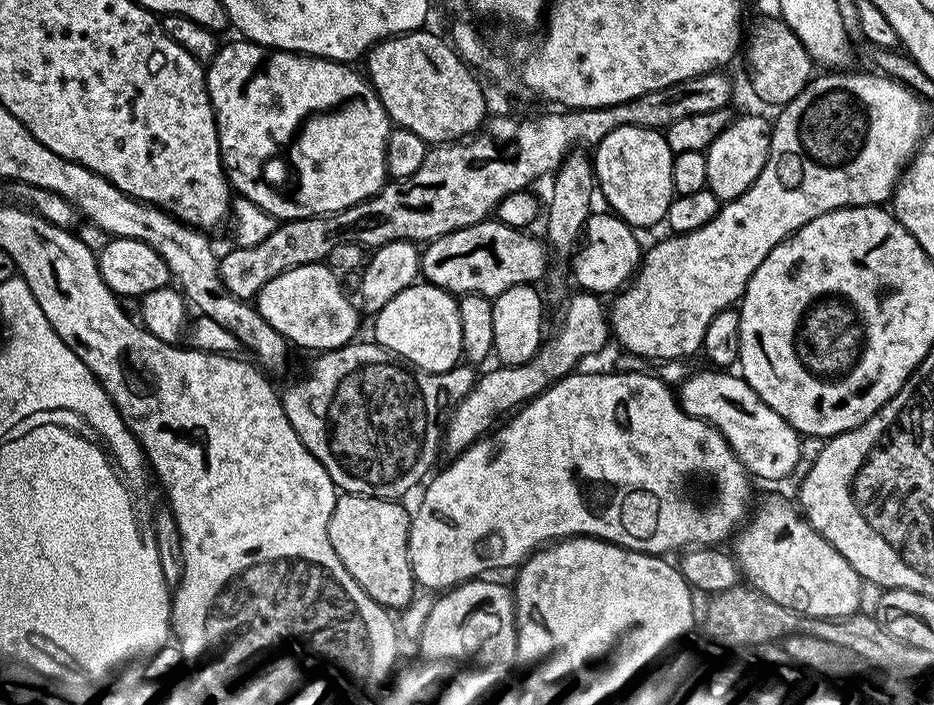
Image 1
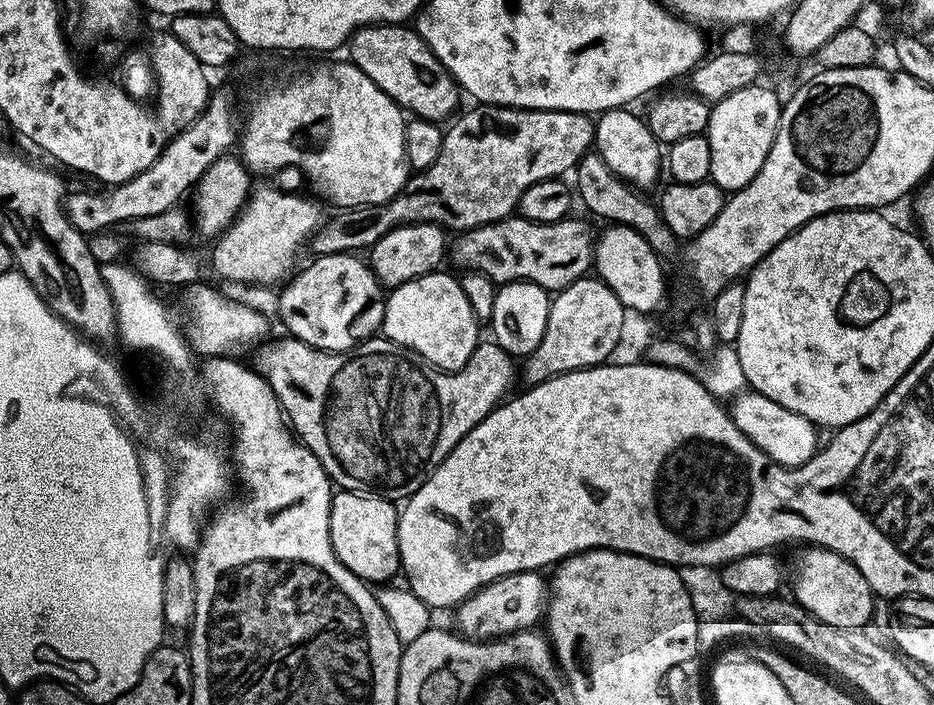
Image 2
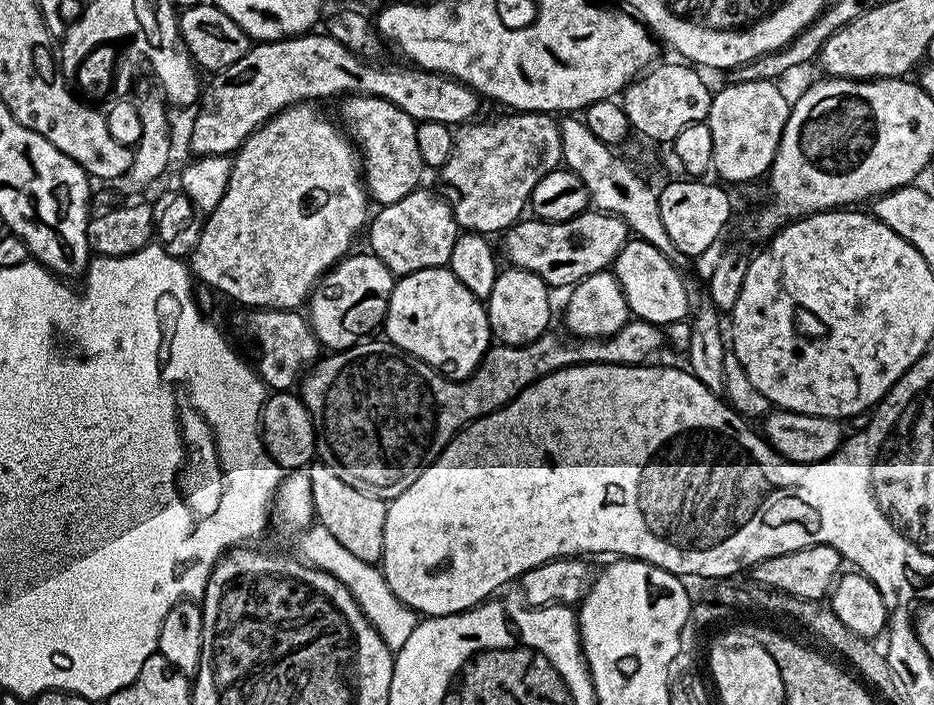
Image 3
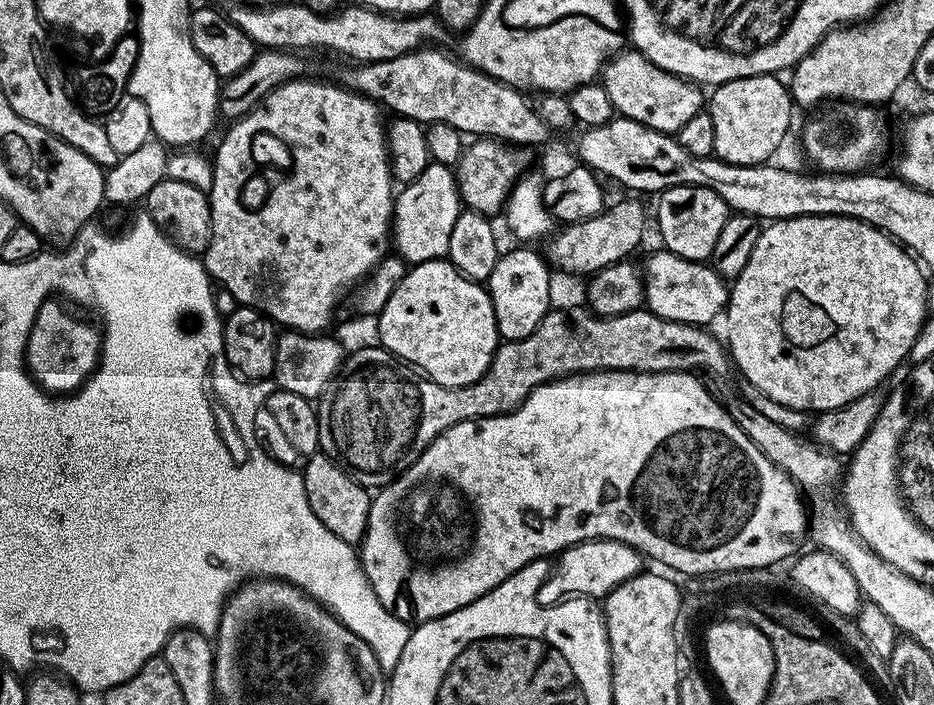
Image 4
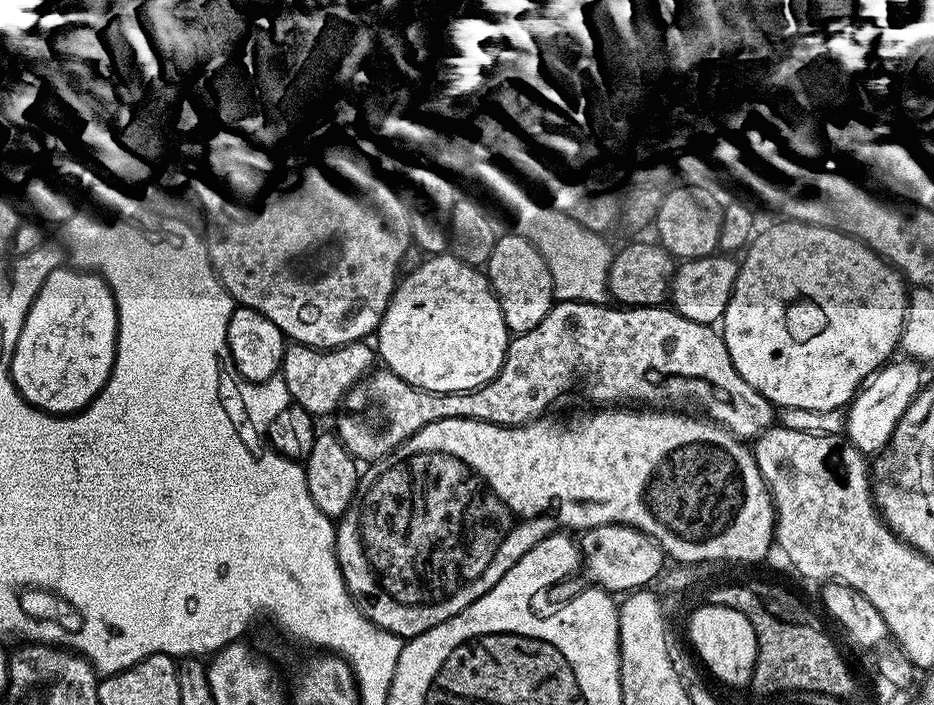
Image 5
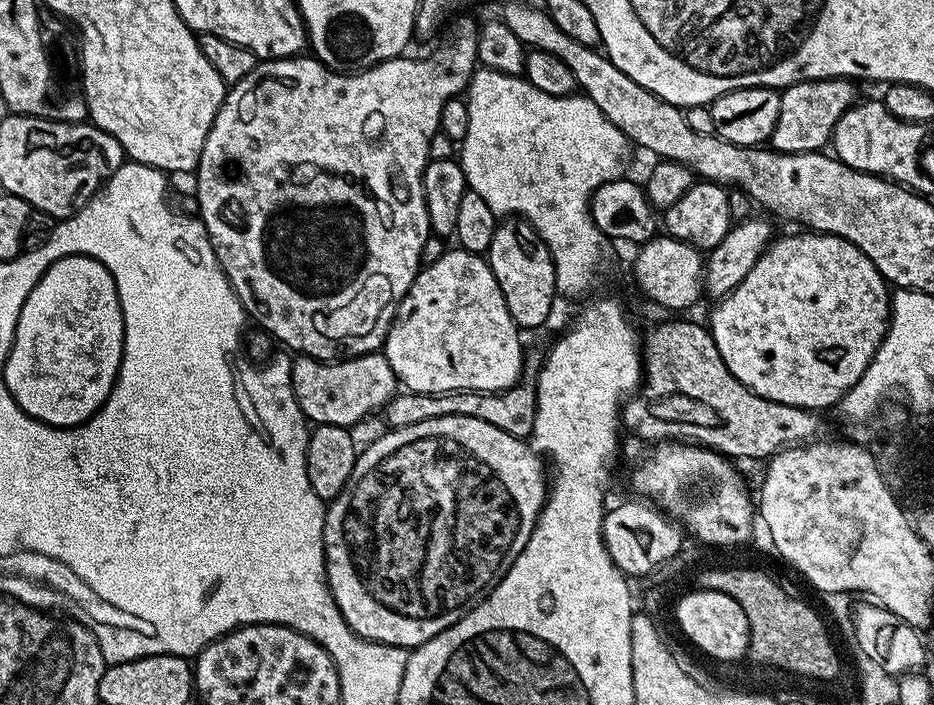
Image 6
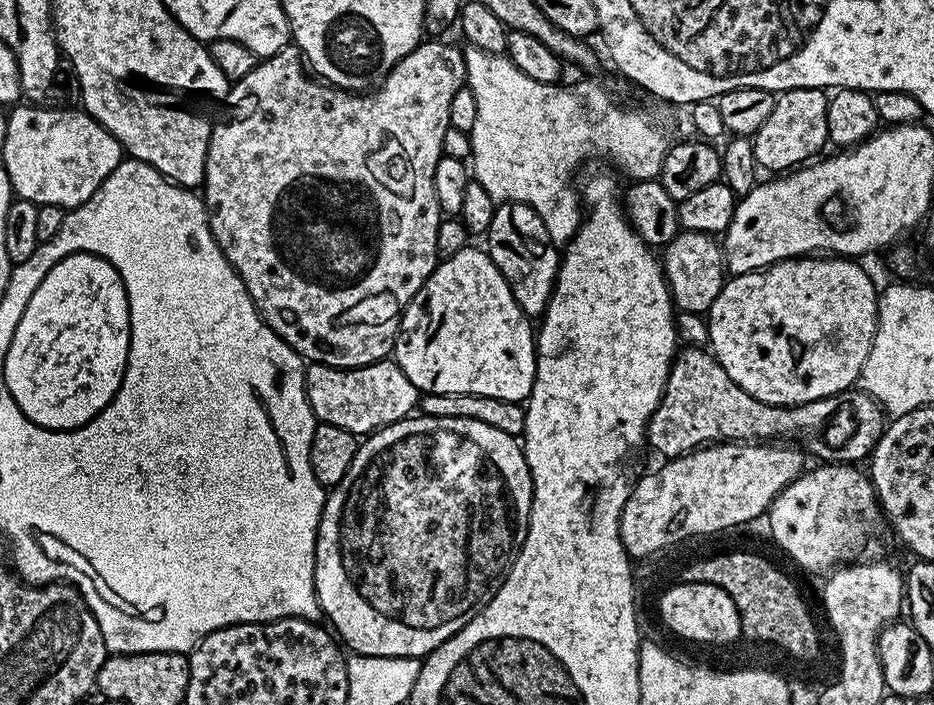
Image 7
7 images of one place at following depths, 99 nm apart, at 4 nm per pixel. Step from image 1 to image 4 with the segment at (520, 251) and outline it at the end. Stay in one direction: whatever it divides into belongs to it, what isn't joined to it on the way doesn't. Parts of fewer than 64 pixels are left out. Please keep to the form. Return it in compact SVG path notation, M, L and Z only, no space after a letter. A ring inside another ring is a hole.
M628 199L632 200L620 200L617 204L609 203L603 212L589 220L563 225L559 229L561 232L557 231L547 241L547 259L553 265L556 263L557 269L573 274L601 272L606 266L629 259L633 255L631 252L644 240L644 227L647 224L649 227L650 216L649 213L648 216L644 213L643 206L636 201L639 199Z

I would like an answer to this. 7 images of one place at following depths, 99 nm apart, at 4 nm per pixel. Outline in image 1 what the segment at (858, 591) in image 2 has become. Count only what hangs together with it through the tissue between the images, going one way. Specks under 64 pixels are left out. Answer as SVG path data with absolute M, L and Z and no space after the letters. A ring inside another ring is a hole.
M768 496L758 504L734 536L736 565L743 579L757 592L778 602L778 606L786 606L803 616L837 620L861 611L860 575L810 526L799 507L784 496Z

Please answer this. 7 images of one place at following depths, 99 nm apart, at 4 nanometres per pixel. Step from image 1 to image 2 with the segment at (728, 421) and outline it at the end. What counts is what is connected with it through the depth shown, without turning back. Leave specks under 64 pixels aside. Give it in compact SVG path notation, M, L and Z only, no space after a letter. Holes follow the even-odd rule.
M745 390L735 397L730 404L730 415L732 421L768 455L775 464L780 464L784 468L797 468L802 466L811 456L815 456L818 451L816 444L817 425L811 424L802 414L794 414L778 402L766 398L760 392Z

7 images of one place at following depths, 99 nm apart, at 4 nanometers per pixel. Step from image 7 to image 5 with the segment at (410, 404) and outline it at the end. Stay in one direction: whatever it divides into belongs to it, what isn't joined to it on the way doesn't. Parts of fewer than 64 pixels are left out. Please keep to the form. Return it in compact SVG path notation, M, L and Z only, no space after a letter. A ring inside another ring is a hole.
M295 342L287 345L282 372L286 379L286 390L295 403L300 404L314 418L327 412L335 413L344 403L348 391L373 371L378 356L368 342L343 344L340 348L321 350Z

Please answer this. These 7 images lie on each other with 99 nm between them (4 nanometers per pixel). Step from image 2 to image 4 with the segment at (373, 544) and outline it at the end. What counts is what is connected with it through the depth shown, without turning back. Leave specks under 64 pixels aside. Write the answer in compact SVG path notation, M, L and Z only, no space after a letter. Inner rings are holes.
M323 454L311 456L304 464L302 475L310 510L318 514L318 522L322 522L322 526L326 526L330 534L338 534L338 538L342 538L347 544L359 545L364 538L372 505L369 489L363 488L340 465L332 463L330 457Z

